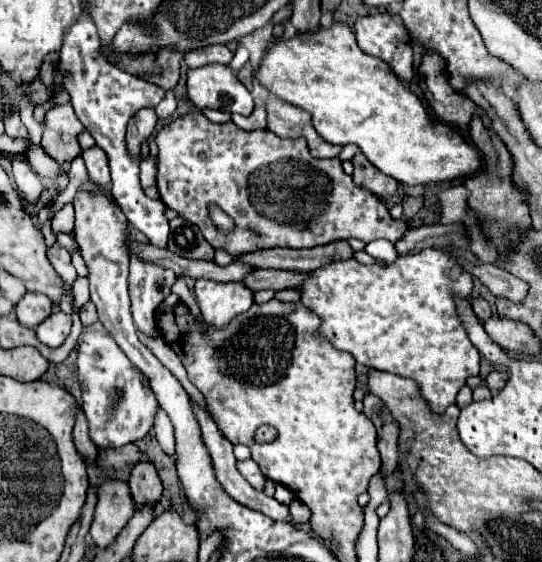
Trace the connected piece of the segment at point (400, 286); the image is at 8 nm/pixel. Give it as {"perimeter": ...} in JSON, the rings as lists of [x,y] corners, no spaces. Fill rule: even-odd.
{"perimeter":[[[424,249],[418,255],[398,257],[392,265],[362,265],[356,259],[330,263],[310,273],[310,277],[300,287],[302,303],[314,309],[322,317],[320,331],[326,339],[342,351],[354,355],[362,365],[374,367],[378,371],[388,371],[400,377],[414,379],[420,385],[422,397],[430,403],[434,413],[442,413],[448,405],[456,403],[456,393],[466,385],[470,375],[478,375],[480,353],[470,343],[462,323],[458,323],[454,301],[450,295],[466,295],[472,291],[472,275],[466,275],[458,263],[446,259],[438,249]]]}

